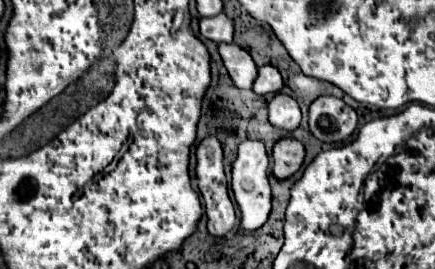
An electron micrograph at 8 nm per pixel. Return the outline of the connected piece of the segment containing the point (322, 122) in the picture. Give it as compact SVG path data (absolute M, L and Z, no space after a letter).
M319 96L309 106L309 130L321 142L343 142L357 128L357 114L343 100Z

